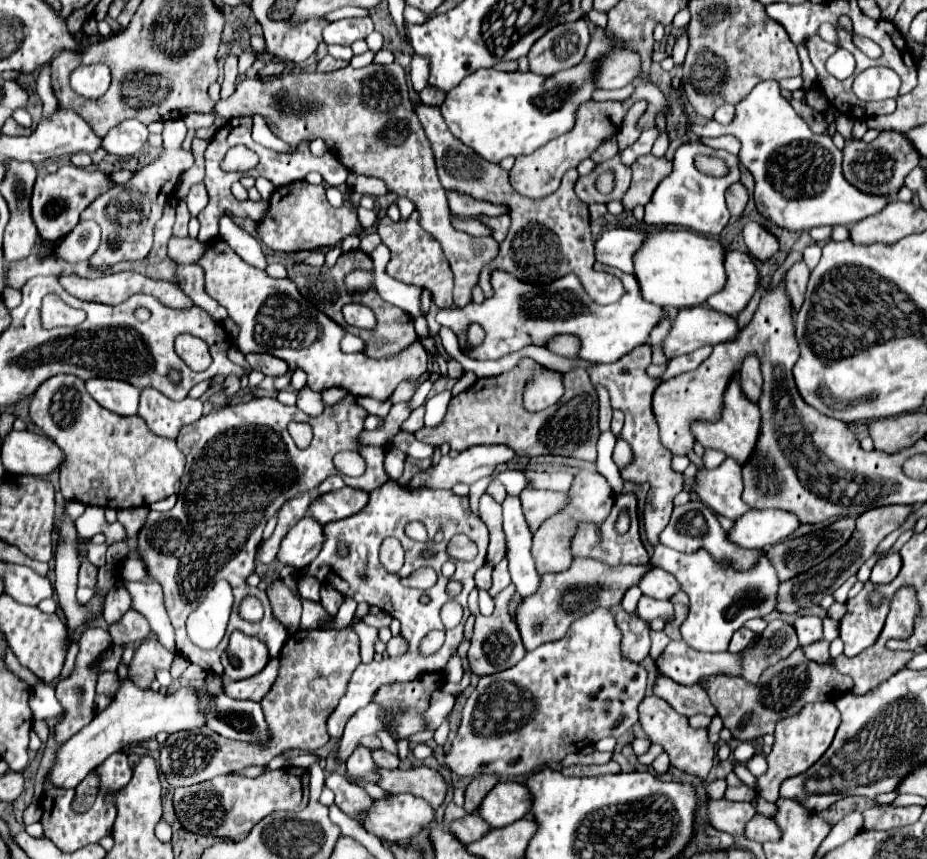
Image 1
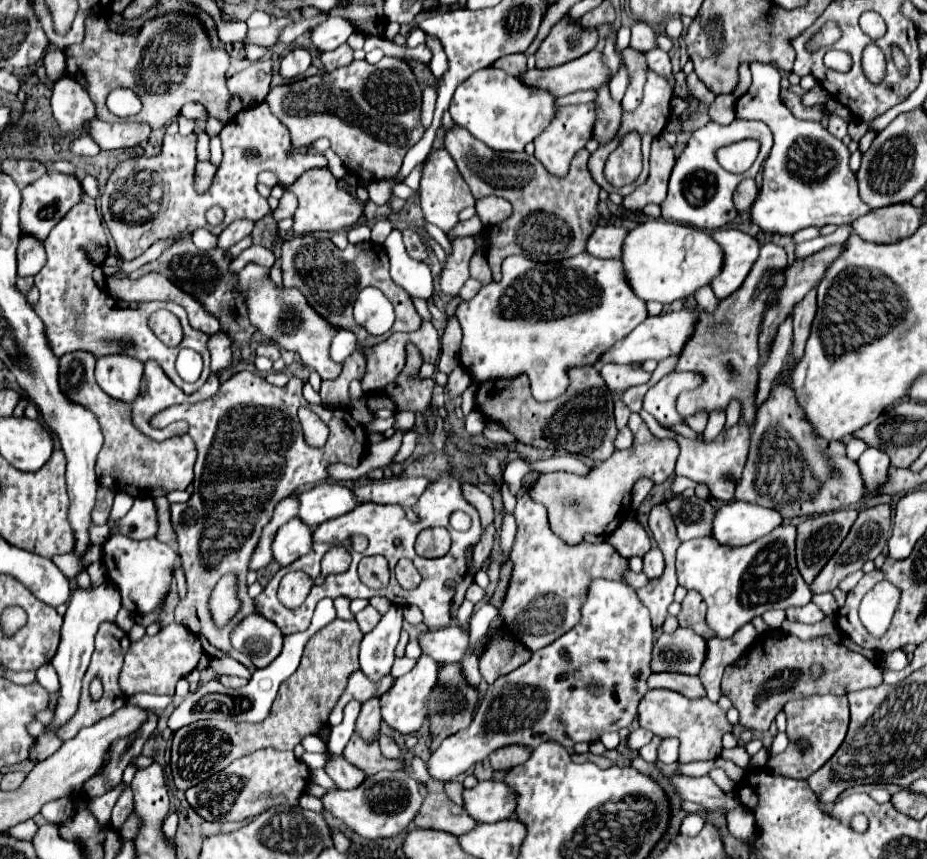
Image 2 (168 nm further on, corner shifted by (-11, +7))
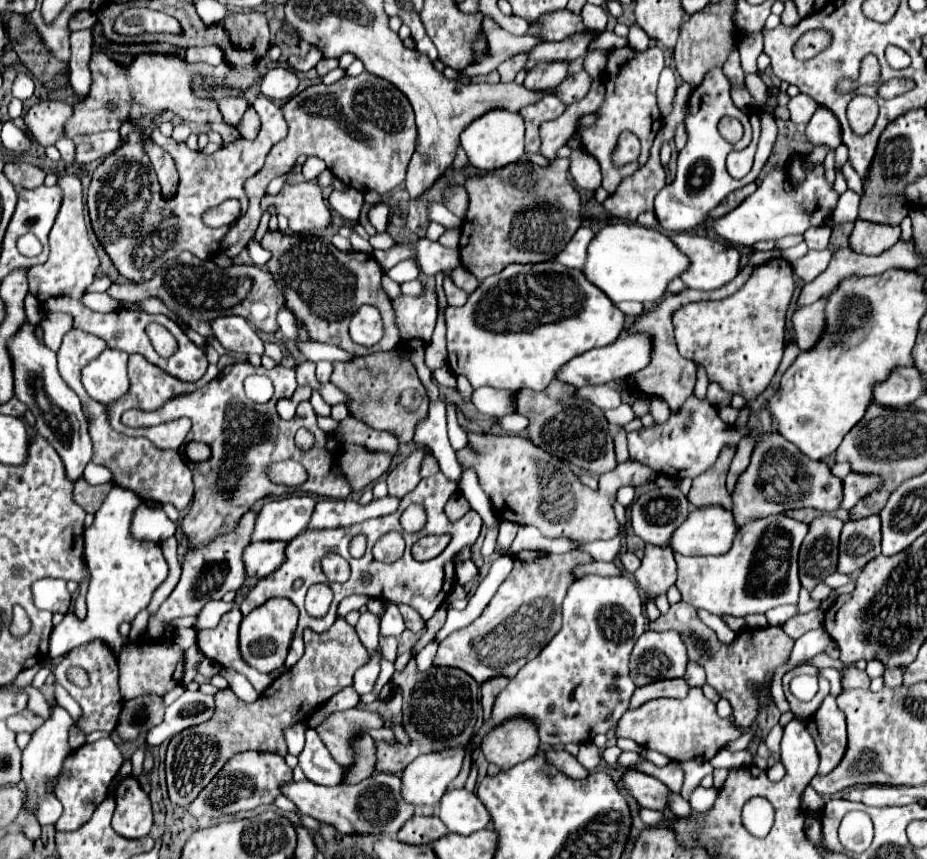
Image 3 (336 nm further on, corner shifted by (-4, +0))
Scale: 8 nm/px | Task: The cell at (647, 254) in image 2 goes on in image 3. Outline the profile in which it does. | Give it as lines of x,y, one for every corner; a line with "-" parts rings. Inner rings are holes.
615,223
605,225
593,237
593,243
589,245
589,261
585,263
583,273
613,303
639,301
651,305
663,299
669,283
681,277
689,265
689,257
661,231
643,227
639,223

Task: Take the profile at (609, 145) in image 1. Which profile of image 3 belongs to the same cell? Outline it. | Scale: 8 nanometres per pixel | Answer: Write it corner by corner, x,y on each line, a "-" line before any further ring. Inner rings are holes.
579,71
579,73
575,73
575,75
569,75
569,77
559,85
557,97
559,97
563,103
567,103
567,105
571,105
571,103
575,103
575,101
581,101
581,99
589,93
591,81
593,81
593,79
589,77
587,71

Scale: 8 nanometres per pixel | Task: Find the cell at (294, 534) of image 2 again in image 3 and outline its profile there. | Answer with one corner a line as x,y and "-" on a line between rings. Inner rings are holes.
257,541
245,549
245,567
249,577
267,577
285,561
285,541

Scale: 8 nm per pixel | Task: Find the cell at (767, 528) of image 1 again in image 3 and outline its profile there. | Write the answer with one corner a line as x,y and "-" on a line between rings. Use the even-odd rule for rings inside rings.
723,507
693,509
673,535
671,549
685,555
723,555
731,549
739,527
731,511

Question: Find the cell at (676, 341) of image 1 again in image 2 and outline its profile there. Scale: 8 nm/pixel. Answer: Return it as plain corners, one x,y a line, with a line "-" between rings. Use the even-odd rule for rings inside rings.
682,308
678,312
648,316
640,326
636,326
636,330
632,330
632,334
628,334
628,338
622,338
622,342
616,342
616,346
612,346
612,350
602,354
600,362
602,364
606,364
606,362
634,364
634,362
646,362
646,360
660,362
668,356
676,356
684,348
686,340
692,336
696,320
698,320
698,312
694,308

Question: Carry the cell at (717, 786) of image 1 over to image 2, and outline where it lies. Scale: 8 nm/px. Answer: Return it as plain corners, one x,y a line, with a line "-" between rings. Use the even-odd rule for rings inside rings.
648,690
638,706
638,724
660,738
680,740
680,762
716,760
722,752
722,736
732,732
732,724
726,720
726,712
706,696
690,700
672,690

